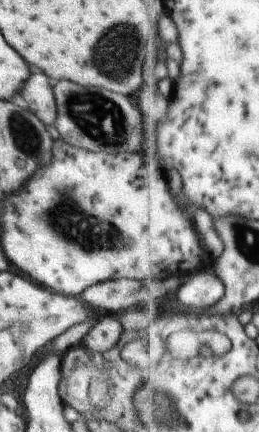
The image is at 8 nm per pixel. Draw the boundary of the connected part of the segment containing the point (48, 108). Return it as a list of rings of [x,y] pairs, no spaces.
[[[31,73],[19,96],[25,100],[28,110],[42,122],[43,126],[54,126],[56,104],[47,79],[44,74]]]

